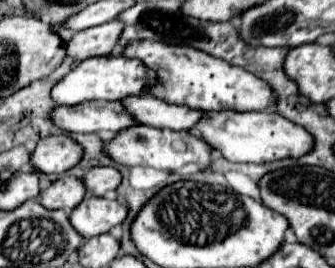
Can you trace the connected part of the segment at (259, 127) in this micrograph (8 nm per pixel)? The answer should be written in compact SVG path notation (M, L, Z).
M265 109L265 111L251 111L251 113L249 113L249 111L247 111L247 113L241 113L241 111L223 111L223 113L209 113L209 111L203 111L203 113L207 113L207 121L203 121L203 125L195 125L193 133L199 135L199 137L203 137L203 141L207 141L207 145L211 145L211 149L215 149L215 153L219 153L221 157L225 157L227 161L237 161L237 163L267 163L267 161L285 159L285 157L301 157L301 155L305 155L305 153L311 149L311 145L313 145L313 137L311 137L303 127L299 127L299 125L287 121L285 117L277 115L277 113L271 111L271 109Z

